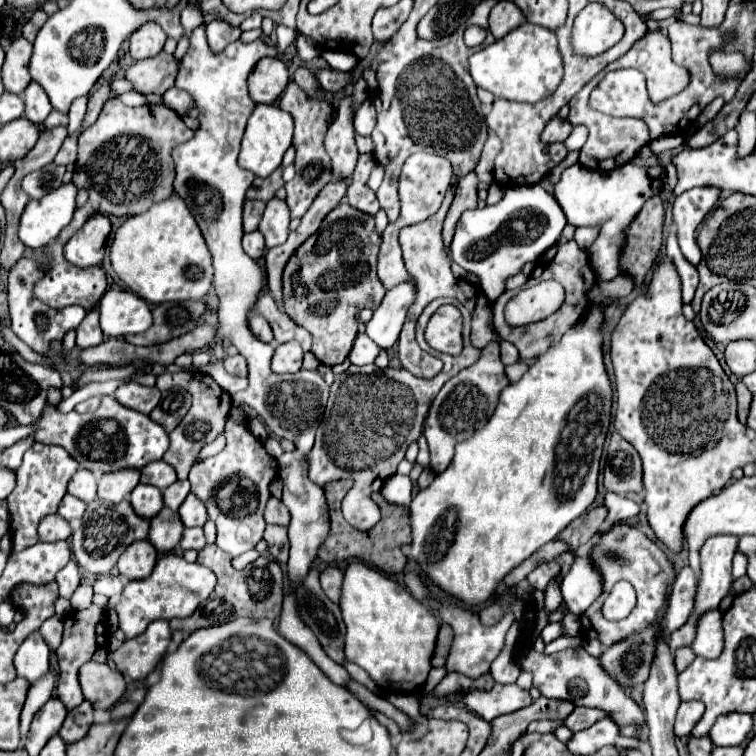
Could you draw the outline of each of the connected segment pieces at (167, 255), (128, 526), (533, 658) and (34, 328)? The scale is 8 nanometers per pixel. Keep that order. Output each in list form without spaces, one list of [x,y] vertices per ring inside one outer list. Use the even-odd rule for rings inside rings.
[[[176,194],[156,202],[144,214],[130,216],[114,234],[110,262],[118,278],[150,304],[200,300],[212,290],[212,258],[188,206]]]
[[[122,500],[118,504],[92,502],[84,514],[82,528],[78,528],[72,534],[72,552],[74,552],[78,566],[82,566],[86,572],[102,576],[102,574],[108,574],[116,566],[120,554],[132,542],[146,540],[148,530],[150,530],[150,520],[136,516],[128,500]]]
[[[528,650],[526,656],[519,659],[521,669],[532,672],[534,676],[534,686],[542,692],[546,698],[556,698],[556,700],[568,700],[574,702],[576,706],[590,706],[590,708],[602,708],[610,714],[610,718],[622,728],[622,726],[636,726],[638,734],[636,738],[640,742],[648,740],[648,734],[644,732],[646,728],[646,718],[642,708],[626,694],[626,690],[602,668],[598,658],[592,658],[586,650],[564,650],[555,654],[546,654]]]
[[[20,258],[12,266],[10,276],[8,276],[8,304],[10,304],[10,322],[12,322],[10,326],[20,340],[24,340],[34,352],[38,352],[42,356],[48,354],[48,346],[52,340],[62,340],[66,330],[78,328],[78,324],[86,316],[86,310],[82,306],[50,308],[48,304],[38,300],[34,296],[34,284],[36,284],[36,280],[40,280],[44,276],[46,276],[44,266],[40,266],[36,260],[30,260],[30,258]]]

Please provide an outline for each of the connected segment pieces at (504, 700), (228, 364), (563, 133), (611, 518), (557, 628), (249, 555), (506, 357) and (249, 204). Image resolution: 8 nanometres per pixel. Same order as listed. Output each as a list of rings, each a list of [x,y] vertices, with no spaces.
[[[494,684],[488,692],[470,688],[462,692],[462,700],[470,712],[488,722],[532,704],[528,690],[522,690],[518,684]]]
[[[228,356],[228,358],[224,358],[224,368],[226,368],[226,372],[228,374],[232,374],[232,376],[240,376],[240,378],[244,378],[244,376],[248,376],[248,366],[246,366],[246,360],[244,360],[244,356]]]
[[[556,116],[556,118],[552,118],[552,120],[546,124],[546,128],[544,128],[544,132],[542,132],[542,142],[546,142],[546,144],[564,142],[564,140],[570,136],[570,132],[572,132],[570,122],[568,122],[568,120],[562,120],[560,116]]]
[[[610,492],[606,494],[604,506],[608,508],[608,518],[604,522],[604,528],[610,528],[614,522],[627,520],[640,512],[640,506],[635,502],[618,494],[610,494]]]
[[[559,622],[549,623],[540,633],[545,644],[550,643],[554,639],[562,636],[563,629]]]
[[[250,550],[250,552],[246,552],[246,554],[236,556],[236,558],[232,560],[232,566],[234,566],[236,570],[242,570],[242,568],[246,568],[248,564],[252,564],[252,562],[254,562],[258,556],[260,556],[260,554],[258,554],[256,550]]]
[[[500,342],[500,348],[502,348],[500,358],[502,358],[504,364],[514,364],[514,362],[520,360],[520,358],[518,358],[518,350],[516,350],[514,344],[510,344],[510,342]]]
[[[246,200],[244,202],[244,232],[254,232],[258,230],[262,212],[264,212],[264,202],[260,200]]]

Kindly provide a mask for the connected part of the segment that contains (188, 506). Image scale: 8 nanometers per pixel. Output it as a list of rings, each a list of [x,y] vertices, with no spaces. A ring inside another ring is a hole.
[[[188,494],[184,504],[178,508],[178,514],[184,522],[186,528],[190,526],[204,526],[208,516],[206,516],[206,508],[202,506],[202,502],[198,502],[198,498],[194,498],[194,494]]]

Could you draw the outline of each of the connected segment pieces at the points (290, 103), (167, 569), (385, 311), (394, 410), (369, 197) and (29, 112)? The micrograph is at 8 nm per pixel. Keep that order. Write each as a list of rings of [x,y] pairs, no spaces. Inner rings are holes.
[[[290,82],[288,88],[284,90],[284,94],[280,96],[280,108],[288,114],[292,114],[294,118],[294,146],[296,146],[296,176],[284,184],[286,188],[286,202],[290,206],[292,218],[302,218],[306,214],[306,210],[310,208],[310,204],[314,202],[314,198],[318,196],[318,192],[332,180],[330,174],[330,156],[324,150],[324,134],[326,134],[326,120],[332,116],[334,108],[322,100],[312,100],[304,94],[304,90]]]
[[[164,554],[158,562],[150,578],[144,580],[132,580],[124,588],[120,602],[116,604],[116,614],[120,620],[120,630],[126,634],[126,638],[140,636],[150,622],[154,620],[172,620],[172,618],[186,618],[190,616],[200,602],[204,602],[216,586],[216,576],[210,568],[194,562],[186,562],[182,556],[176,554]]]
[[[412,278],[386,292],[382,304],[374,310],[370,322],[366,324],[366,336],[384,350],[392,348],[400,336],[410,302],[414,302]]]
[[[438,298],[428,304],[428,308],[420,314],[416,324],[416,340],[423,350],[433,350],[424,339],[424,331],[428,320],[436,310],[444,304],[454,304],[463,316],[463,345],[462,352],[458,356],[440,354],[444,360],[444,368],[440,374],[436,374],[430,380],[416,378],[408,370],[400,368],[384,368],[380,370],[376,364],[368,366],[350,366],[342,374],[336,376],[334,384],[330,386],[330,398],[324,410],[324,418],[316,432],[316,442],[312,450],[306,454],[308,462],[308,478],[324,486],[330,480],[342,480],[342,478],[354,478],[352,490],[342,500],[342,514],[348,524],[352,524],[358,530],[370,530],[380,522],[380,508],[370,498],[372,492],[378,492],[382,484],[392,476],[398,468],[398,464],[404,460],[406,448],[410,442],[418,440],[422,422],[426,418],[426,412],[440,392],[440,388],[456,376],[462,368],[468,368],[478,360],[480,350],[470,346],[470,330],[472,313],[458,300]],[[412,400],[414,400],[414,418],[412,418]]]
[[[360,154],[358,158],[358,166],[350,178],[350,184],[348,184],[348,200],[350,200],[350,206],[364,212],[364,214],[370,214],[374,216],[380,206],[378,206],[378,200],[376,200],[376,194],[374,190],[370,190],[366,186],[366,180],[370,176],[370,170],[374,168],[374,158],[372,154]]]
[[[30,82],[22,98],[24,98],[24,116],[34,124],[42,124],[52,110],[50,100],[46,98],[46,92],[42,90],[42,86],[38,86],[36,82]]]

